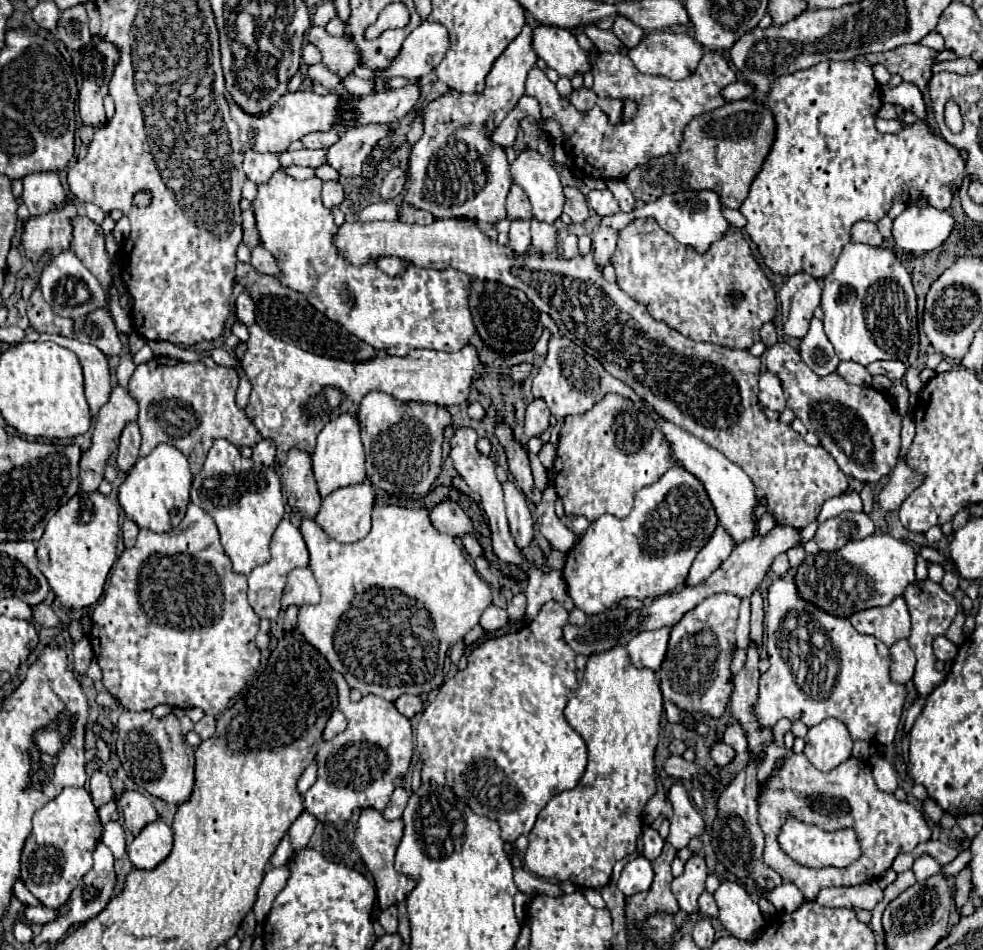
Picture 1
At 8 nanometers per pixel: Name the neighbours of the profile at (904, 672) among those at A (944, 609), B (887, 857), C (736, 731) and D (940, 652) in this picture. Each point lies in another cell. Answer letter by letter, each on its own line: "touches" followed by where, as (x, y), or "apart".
A: touches (915, 659)
B: apart
C: apart
D: apart

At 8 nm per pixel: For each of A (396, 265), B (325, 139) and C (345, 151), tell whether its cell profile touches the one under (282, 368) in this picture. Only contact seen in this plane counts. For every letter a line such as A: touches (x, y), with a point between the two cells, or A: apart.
A: apart
B: apart
C: apart

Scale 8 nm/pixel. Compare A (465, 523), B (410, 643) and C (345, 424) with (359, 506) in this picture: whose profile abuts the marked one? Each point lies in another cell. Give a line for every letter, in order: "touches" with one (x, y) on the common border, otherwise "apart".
A: apart
B: touches (343, 542)
C: touches (344, 486)

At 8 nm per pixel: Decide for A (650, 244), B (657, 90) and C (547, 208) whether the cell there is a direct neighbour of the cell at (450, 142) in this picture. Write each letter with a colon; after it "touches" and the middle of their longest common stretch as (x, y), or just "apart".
A: apart
B: touches (525, 79)
C: touches (510, 173)

